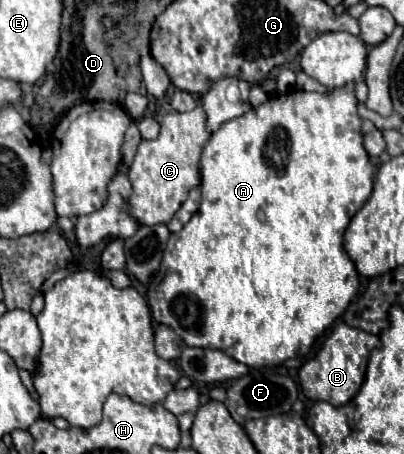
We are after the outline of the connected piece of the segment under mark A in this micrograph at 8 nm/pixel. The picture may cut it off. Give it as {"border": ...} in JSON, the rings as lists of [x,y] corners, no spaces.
{"border":[[[352,86],[334,90],[332,94],[296,90],[292,94],[274,96],[262,106],[252,108],[244,116],[234,118],[222,124],[216,132],[212,132],[208,144],[202,150],[202,160],[200,160],[200,174],[202,174],[200,208],[178,234],[170,236],[160,270],[154,276],[154,280],[148,284],[148,294],[146,294],[148,306],[152,318],[158,324],[172,328],[190,348],[222,350],[224,354],[232,356],[236,362],[246,364],[248,368],[272,368],[286,362],[288,358],[306,356],[310,352],[314,340],[336,320],[336,316],[344,312],[344,308],[350,304],[350,300],[358,290],[356,266],[348,258],[342,244],[344,244],[344,232],[352,216],[364,206],[364,202],[372,194],[374,168],[362,146],[362,130],[360,130],[362,120],[356,114],[356,104],[358,100],[354,96]]]}

